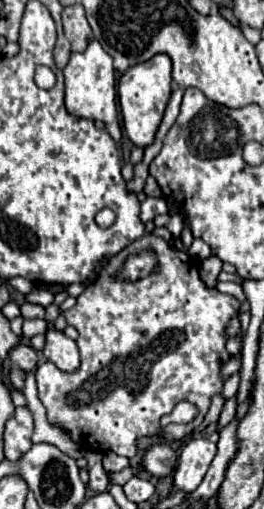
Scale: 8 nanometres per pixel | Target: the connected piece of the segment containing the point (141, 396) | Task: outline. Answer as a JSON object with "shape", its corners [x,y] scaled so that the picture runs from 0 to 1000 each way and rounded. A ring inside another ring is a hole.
{"shape":[[[553,458],[545,466],[515,470],[470,493],[409,509],[386,525],[364,556],[333,560],[295,583],[288,599],[242,611],[258,639],[280,639],[295,650],[295,686],[311,701],[303,729],[258,737],[212,725],[189,709],[144,717],[136,725],[136,752],[144,752],[144,780],[182,807],[182,831],[197,839],[227,839],[258,851],[258,859],[303,878],[371,890],[432,886],[439,894],[500,902],[523,886],[530,859],[591,859],[606,855],[629,870],[667,870],[705,862],[780,819],[795,804],[795,788],[811,776],[841,772],[848,737],[841,721],[871,709],[871,694],[856,690],[856,639],[902,615],[909,591],[879,580],[833,576],[811,564],[788,564],[750,536],[750,517],[720,509],[705,493],[652,485],[614,466],[583,458]],[[530,489],[583,489],[598,505],[602,530],[523,556],[455,556],[436,538],[462,527],[462,513]],[[682,788],[727,788],[758,811],[712,835],[636,831],[629,839],[606,835],[606,823],[667,800]]]}

